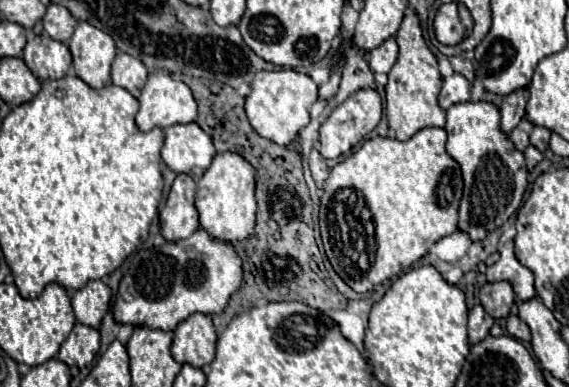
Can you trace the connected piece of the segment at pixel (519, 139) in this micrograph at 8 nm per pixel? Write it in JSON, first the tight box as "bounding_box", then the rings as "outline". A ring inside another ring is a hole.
{"bounding_box":[511,117,533,151],"outline":[[[523,117],[521,123],[511,131],[511,141],[515,143],[515,147],[519,147],[519,151],[525,151],[525,147],[529,145],[529,133],[533,131],[533,123]]]}

